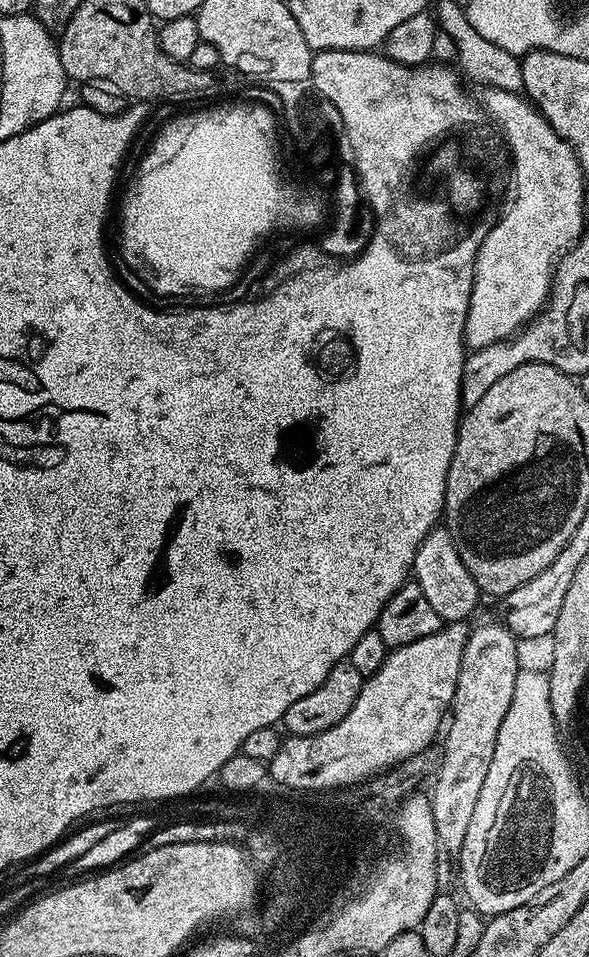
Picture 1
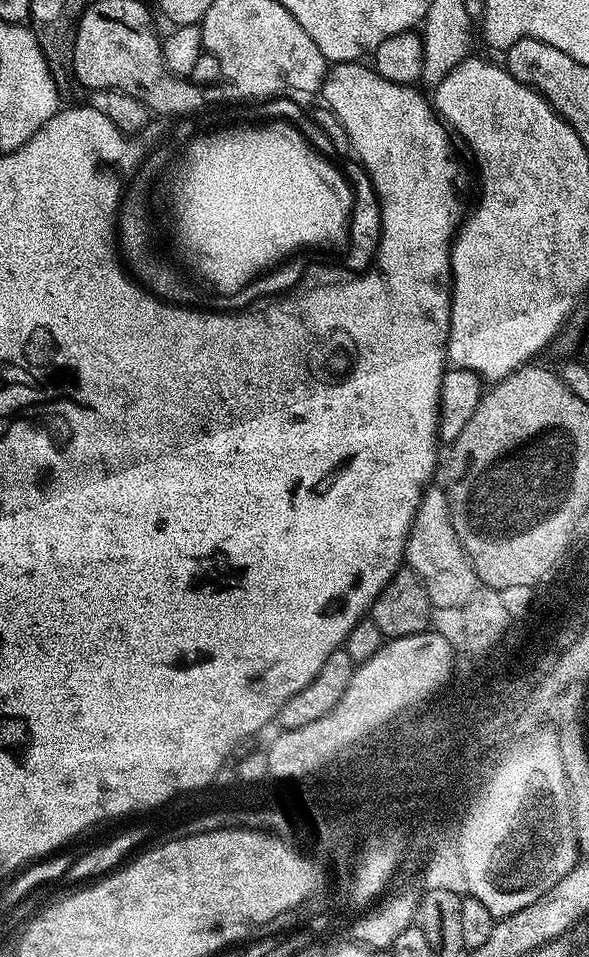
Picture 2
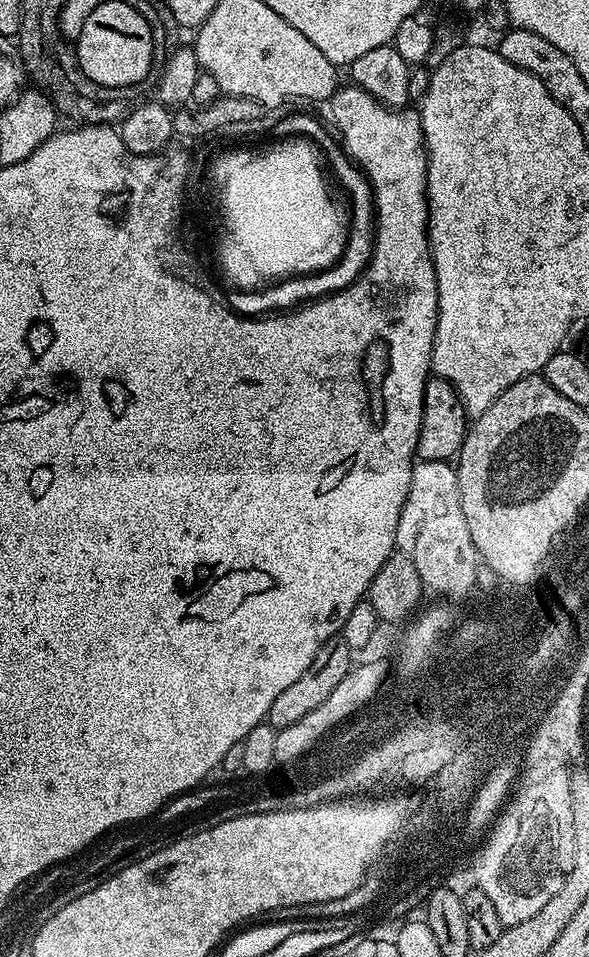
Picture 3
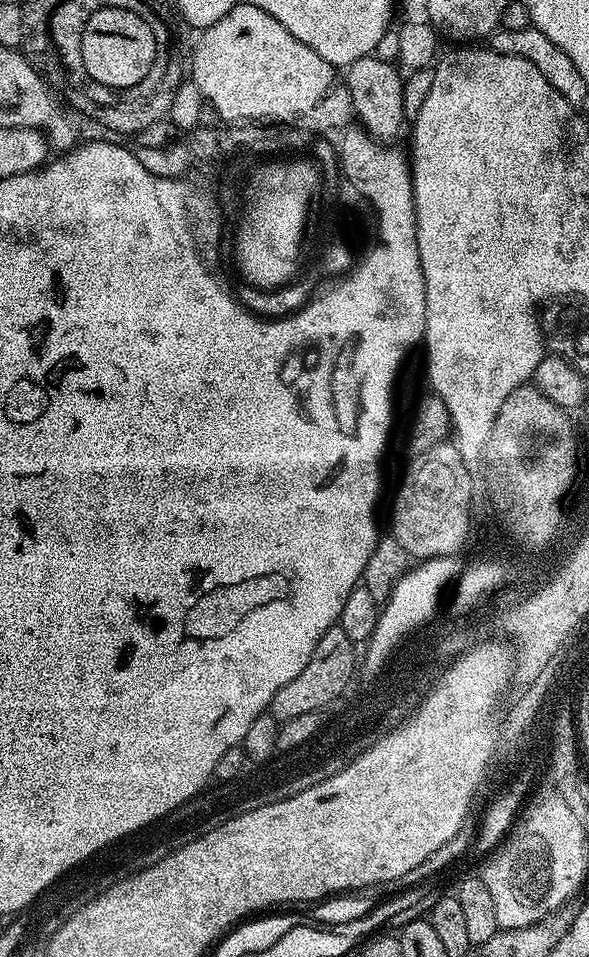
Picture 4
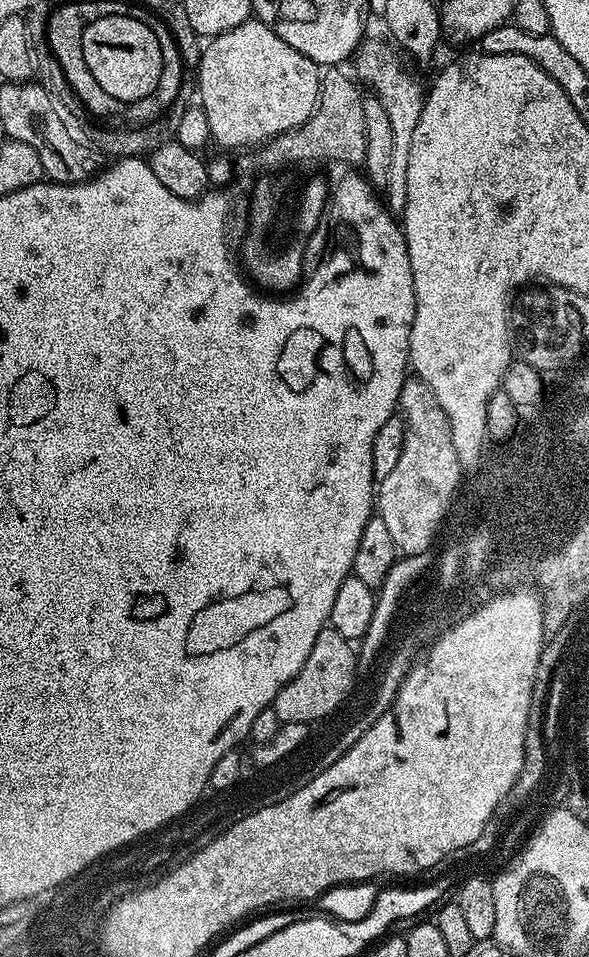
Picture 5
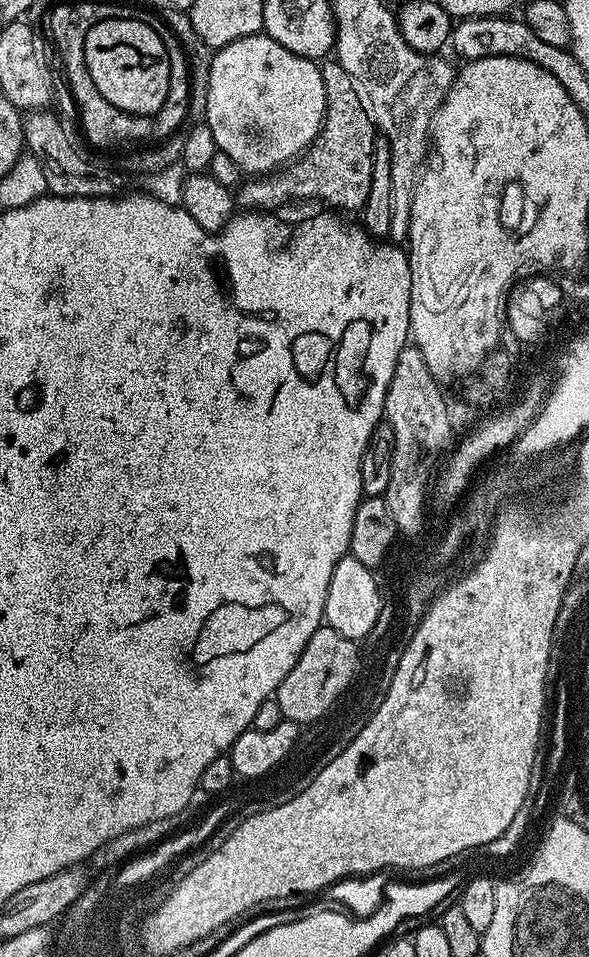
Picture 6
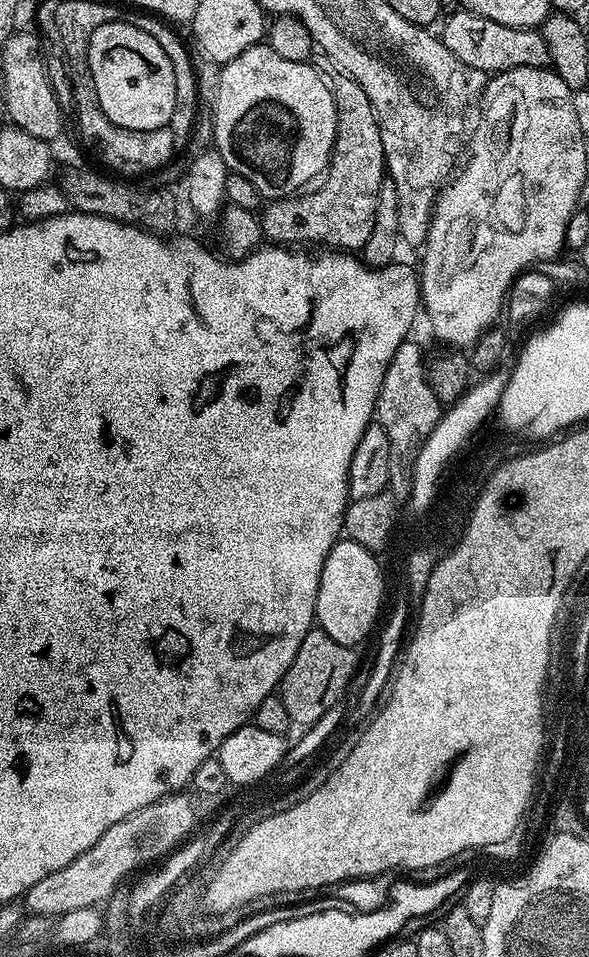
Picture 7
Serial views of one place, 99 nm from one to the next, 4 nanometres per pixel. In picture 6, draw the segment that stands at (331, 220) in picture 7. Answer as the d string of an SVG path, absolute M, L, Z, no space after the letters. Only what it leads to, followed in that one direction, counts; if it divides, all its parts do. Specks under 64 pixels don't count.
M335 58L325 59L320 64L320 73L326 90L326 114L320 133L314 138L308 151L295 161L296 172L292 172L288 180L261 184L256 178L241 190L240 196L238 192L241 209L269 210L268 208L276 208L287 200L325 200L329 209L352 214L348 212L359 213L370 198L378 129L360 89Z

